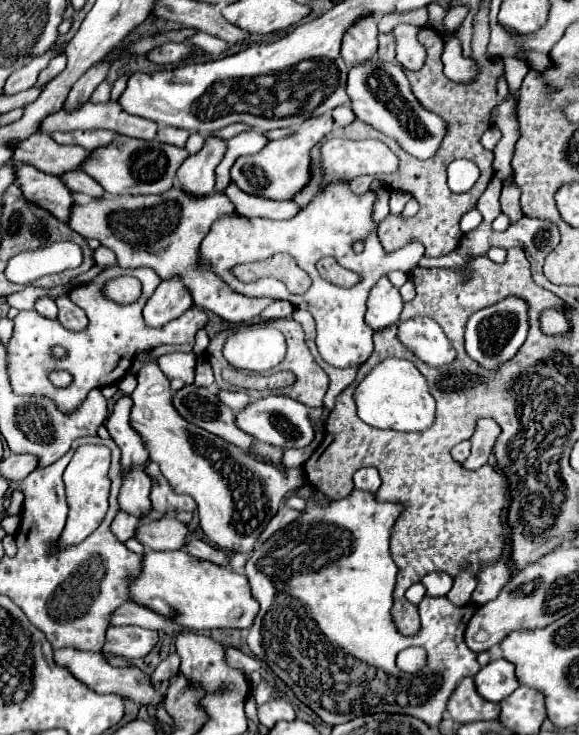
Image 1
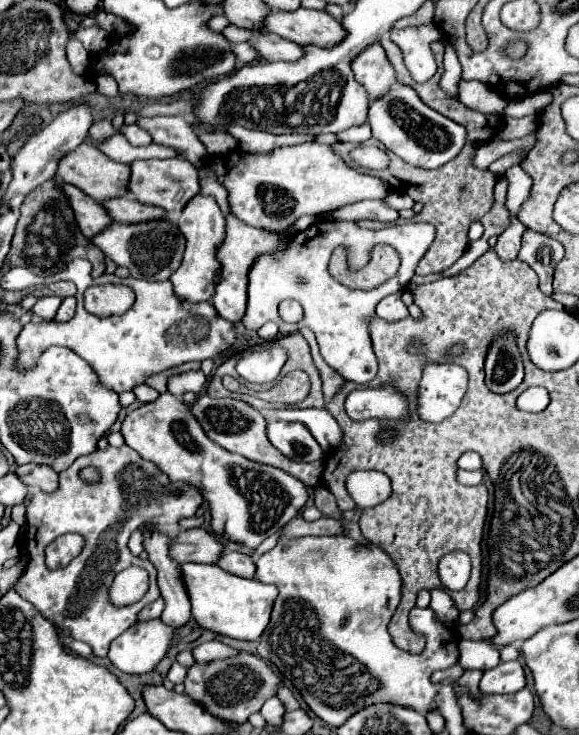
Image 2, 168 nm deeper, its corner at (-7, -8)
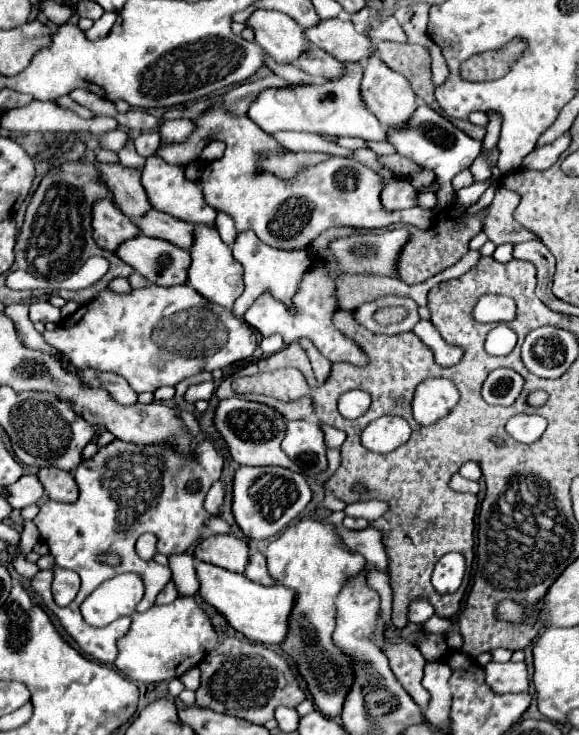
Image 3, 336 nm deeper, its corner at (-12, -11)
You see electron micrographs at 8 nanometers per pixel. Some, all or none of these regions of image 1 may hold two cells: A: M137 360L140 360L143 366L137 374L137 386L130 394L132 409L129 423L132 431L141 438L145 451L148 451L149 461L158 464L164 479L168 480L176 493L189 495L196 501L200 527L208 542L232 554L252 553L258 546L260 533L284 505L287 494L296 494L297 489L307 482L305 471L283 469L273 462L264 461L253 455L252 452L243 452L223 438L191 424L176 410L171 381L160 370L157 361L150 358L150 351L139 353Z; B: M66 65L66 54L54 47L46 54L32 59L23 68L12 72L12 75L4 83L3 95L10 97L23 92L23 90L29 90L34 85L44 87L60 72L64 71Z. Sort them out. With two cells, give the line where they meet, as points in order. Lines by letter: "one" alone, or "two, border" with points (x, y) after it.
A: one
B: two, border (60, 52), (38, 74), (35, 84)

